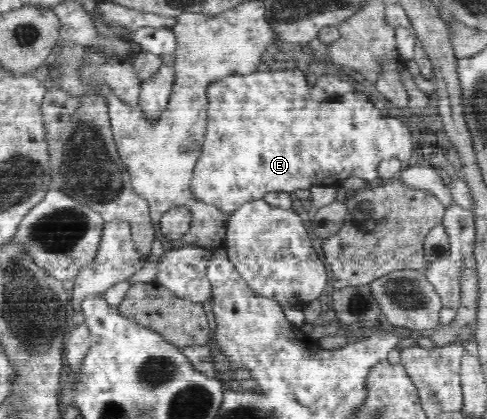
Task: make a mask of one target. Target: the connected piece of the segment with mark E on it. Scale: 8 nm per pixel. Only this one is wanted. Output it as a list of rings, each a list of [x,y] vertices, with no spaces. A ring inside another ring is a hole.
[[[300,67],[286,70],[270,70],[260,68],[252,75],[240,77],[238,75],[228,76],[220,79],[212,85],[207,92],[209,108],[207,109],[207,128],[204,141],[199,153],[198,161],[193,166],[189,178],[189,194],[195,203],[205,203],[210,206],[221,207],[224,211],[229,211],[230,215],[237,210],[242,203],[260,199],[269,191],[279,191],[292,193],[298,189],[310,189],[314,186],[332,186],[341,183],[342,180],[356,176],[368,182],[376,179],[378,176],[378,165],[384,159],[398,157],[400,160],[406,160],[412,153],[412,131],[406,122],[401,121],[400,117],[390,117],[385,111],[382,111],[374,105],[373,100],[364,92],[358,91],[352,84],[351,75],[345,72],[342,75],[332,75],[326,73],[320,75],[314,83],[308,83],[306,72]]]

